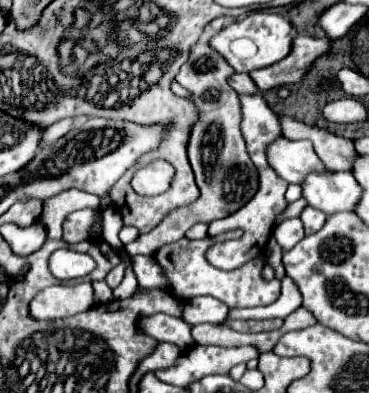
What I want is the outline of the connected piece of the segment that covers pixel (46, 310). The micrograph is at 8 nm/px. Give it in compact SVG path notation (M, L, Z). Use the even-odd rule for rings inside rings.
M79 282L73 286L55 284L41 290L31 300L31 316L37 320L55 320L85 312L93 304L93 288L89 282Z

